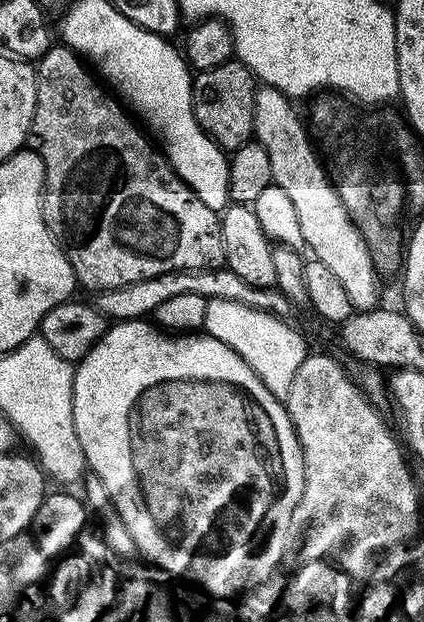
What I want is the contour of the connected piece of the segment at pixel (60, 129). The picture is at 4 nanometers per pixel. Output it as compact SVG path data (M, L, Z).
M52 45L43 53L42 58L37 60L36 72L36 113L32 117L28 143L31 148L37 150L38 155L44 161L44 173L46 174L46 186L42 193L44 221L51 233L54 234L54 238L58 240L58 244L65 251L74 270L75 280L81 286L83 283L90 290L90 293L97 293L108 289L120 289L124 285L132 285L136 281L148 281L148 277L160 277L164 273L172 273L173 271L204 271L221 268L225 264L226 258L224 257L222 220L219 212L204 205L192 188L170 167L170 163L163 152L153 143L154 148L138 132L137 125L122 112L121 105L123 106L123 104L94 75L95 80L90 76L90 73L92 74L91 68L83 62L79 53L65 45L59 45L59 47Z

